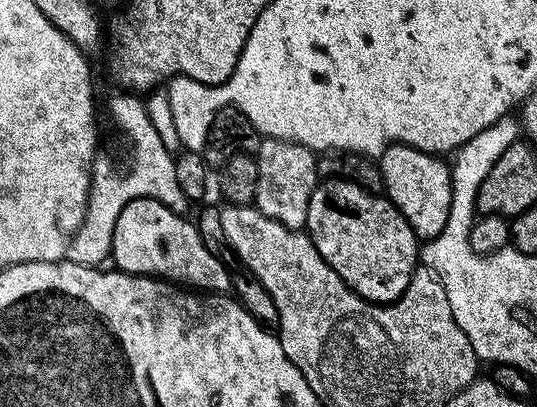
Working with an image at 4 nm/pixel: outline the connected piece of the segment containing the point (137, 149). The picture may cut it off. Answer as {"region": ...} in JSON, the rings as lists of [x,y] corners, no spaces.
{"region":[[[121,94],[125,96],[113,96],[109,100],[109,112],[113,115],[113,120],[117,123],[119,131],[125,135],[125,144],[129,147],[129,165],[125,169],[117,168],[117,164],[109,156],[98,155],[94,159],[91,169],[91,183],[89,186],[89,205],[85,211],[85,221],[73,233],[67,249],[68,259],[76,264],[92,264],[94,266],[104,265],[104,260],[110,259],[113,250],[113,235],[115,234],[115,222],[119,222],[119,214],[127,202],[139,198],[137,192],[157,192],[157,200],[161,200],[171,210],[185,214],[188,213],[190,197],[187,192],[181,189],[179,168],[169,168],[169,161],[174,157],[170,150],[165,149],[165,140],[161,137],[159,129],[153,125],[153,120],[149,117],[149,112],[145,109],[145,104],[140,95]]]}

